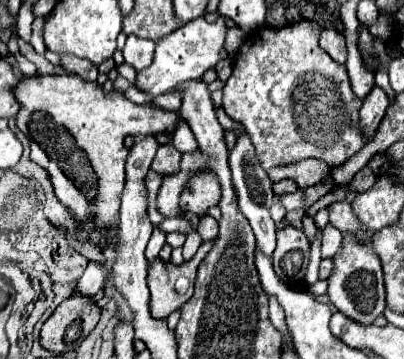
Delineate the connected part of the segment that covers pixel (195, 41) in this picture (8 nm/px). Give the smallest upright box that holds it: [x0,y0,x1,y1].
[137,18,227,96]

